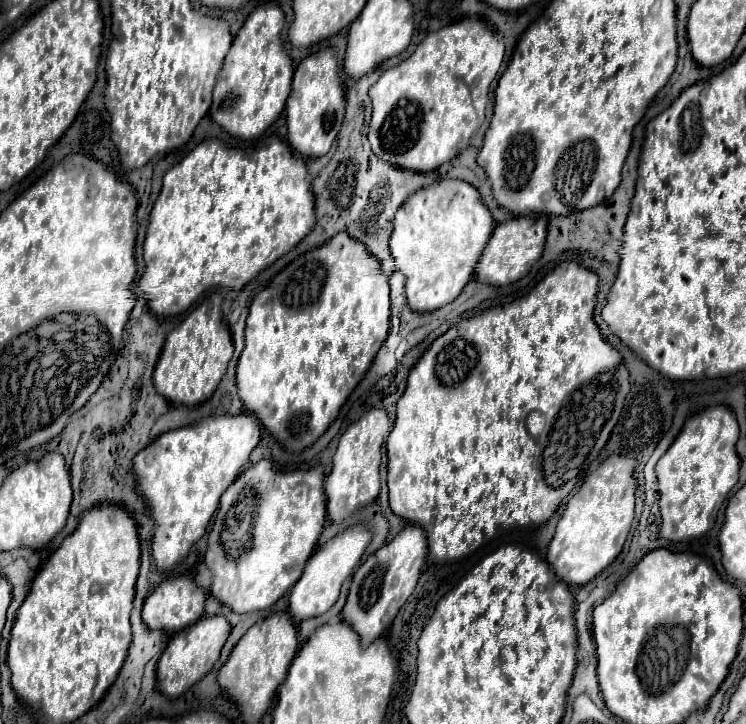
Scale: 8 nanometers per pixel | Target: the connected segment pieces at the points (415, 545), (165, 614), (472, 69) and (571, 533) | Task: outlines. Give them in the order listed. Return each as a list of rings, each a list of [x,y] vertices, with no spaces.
[[[406,525],[390,543],[380,547],[358,567],[350,585],[348,601],[342,609],[342,617],[360,635],[364,647],[378,639],[390,627],[396,609],[412,595],[426,555],[428,555],[426,533],[418,525]]]
[[[178,575],[162,581],[146,599],[142,619],[150,629],[160,629],[168,633],[176,633],[192,623],[196,623],[204,615],[204,601],[206,601],[206,591],[196,583],[194,575]]]
[[[466,17],[458,23],[452,23],[448,27],[442,27],[440,31],[436,33],[430,33],[418,47],[416,51],[406,59],[402,61],[400,65],[392,67],[392,69],[386,69],[380,79],[374,83],[374,87],[370,89],[370,97],[372,97],[372,107],[374,107],[374,113],[372,113],[372,121],[370,121],[370,133],[368,133],[368,141],[370,141],[370,147],[372,151],[376,153],[376,157],[400,167],[400,169],[410,169],[410,171],[434,171],[438,169],[442,163],[448,163],[452,161],[462,149],[468,147],[468,141],[470,137],[478,131],[478,127],[484,123],[484,109],[486,109],[486,103],[488,103],[488,91],[490,91],[490,83],[494,81],[498,69],[500,69],[500,63],[502,63],[502,57],[504,57],[504,41],[502,37],[498,35],[498,31],[494,31],[492,27],[488,27],[484,21],[480,21],[478,17]]]
[[[610,455],[570,497],[546,553],[546,559],[558,579],[568,585],[586,585],[620,555],[634,521],[634,465],[636,463],[630,457]]]

